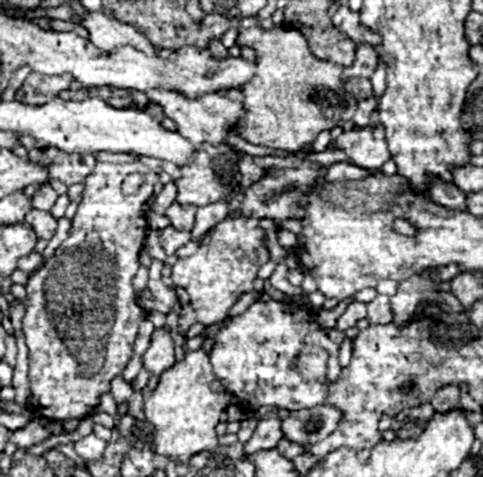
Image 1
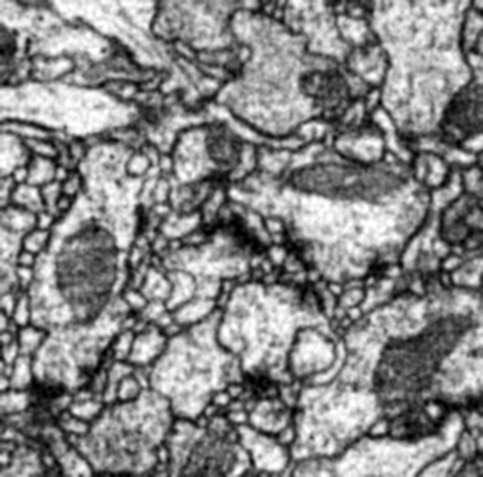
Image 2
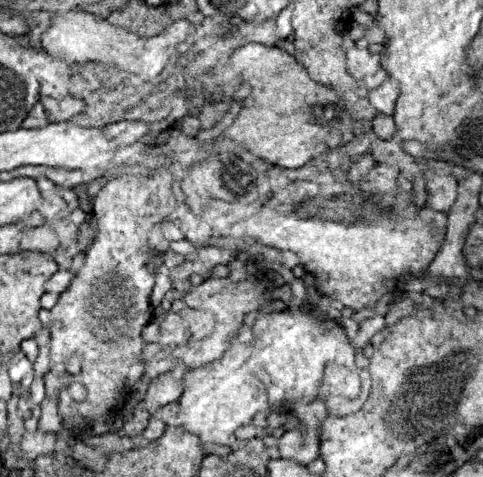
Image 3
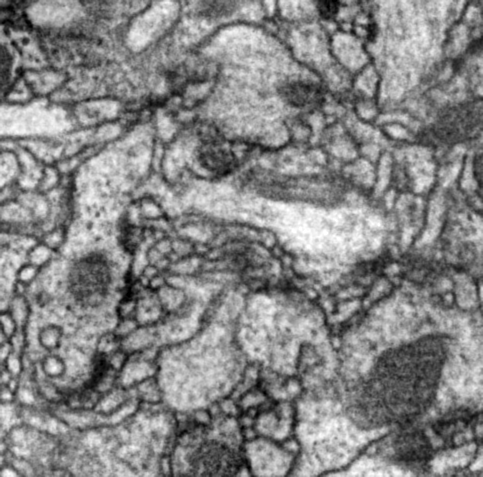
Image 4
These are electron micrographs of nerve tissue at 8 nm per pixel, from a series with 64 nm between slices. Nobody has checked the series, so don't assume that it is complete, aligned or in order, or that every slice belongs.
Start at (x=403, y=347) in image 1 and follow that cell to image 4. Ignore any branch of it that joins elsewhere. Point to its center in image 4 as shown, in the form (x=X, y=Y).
(x=411, y=361)

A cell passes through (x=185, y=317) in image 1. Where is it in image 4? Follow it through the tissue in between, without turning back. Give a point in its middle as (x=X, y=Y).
(x=171, y=299)

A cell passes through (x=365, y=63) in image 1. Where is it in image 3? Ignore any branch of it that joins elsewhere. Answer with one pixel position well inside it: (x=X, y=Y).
(x=384, y=100)

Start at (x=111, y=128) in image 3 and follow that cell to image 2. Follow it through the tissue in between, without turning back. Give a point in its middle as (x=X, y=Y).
(x=124, y=91)

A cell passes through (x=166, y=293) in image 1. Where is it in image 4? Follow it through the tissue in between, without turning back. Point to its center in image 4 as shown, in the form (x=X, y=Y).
(x=147, y=312)

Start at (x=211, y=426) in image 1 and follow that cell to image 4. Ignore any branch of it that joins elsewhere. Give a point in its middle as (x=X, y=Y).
(x=206, y=369)

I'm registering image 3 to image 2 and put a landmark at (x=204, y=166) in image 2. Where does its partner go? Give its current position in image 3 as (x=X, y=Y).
(x=221, y=202)

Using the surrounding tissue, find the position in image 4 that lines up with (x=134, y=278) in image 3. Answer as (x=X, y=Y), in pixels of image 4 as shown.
(x=113, y=254)

